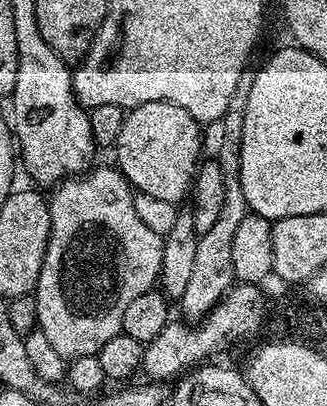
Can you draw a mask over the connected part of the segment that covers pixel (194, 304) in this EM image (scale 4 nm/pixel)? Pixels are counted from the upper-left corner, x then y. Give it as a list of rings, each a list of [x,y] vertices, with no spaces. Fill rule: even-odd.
[[[247,70],[243,78],[239,78],[239,86],[235,86],[235,94],[227,105],[227,114],[223,121],[225,129],[221,132],[221,145],[215,153],[219,171],[223,173],[223,211],[220,212],[219,219],[212,224],[211,230],[207,230],[207,234],[197,238],[195,266],[185,293],[179,301],[181,312],[185,315],[182,317],[189,322],[200,322],[226,296],[235,283],[231,266],[231,245],[239,222],[243,222],[243,218],[250,215],[249,203],[241,185],[241,139],[243,138],[243,118],[247,114],[247,94],[251,94],[252,81],[253,72]]]

